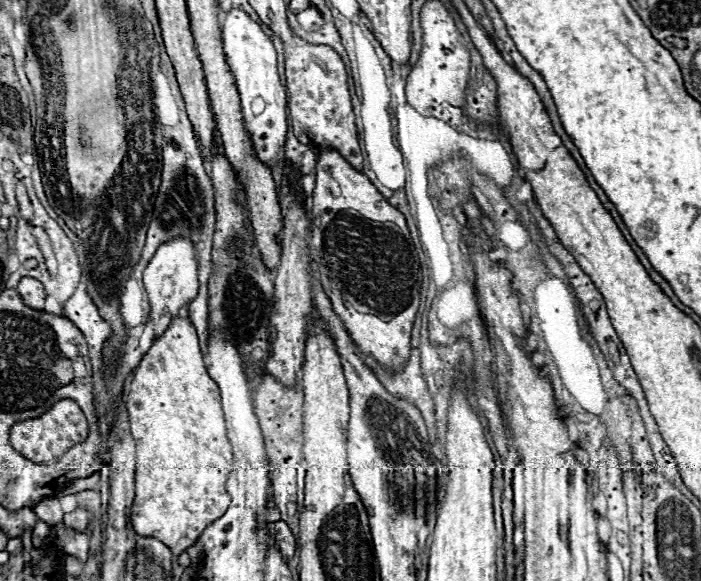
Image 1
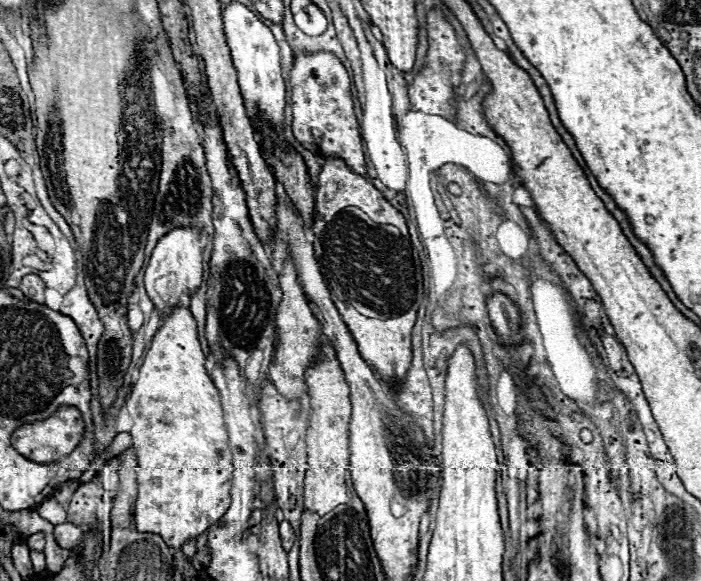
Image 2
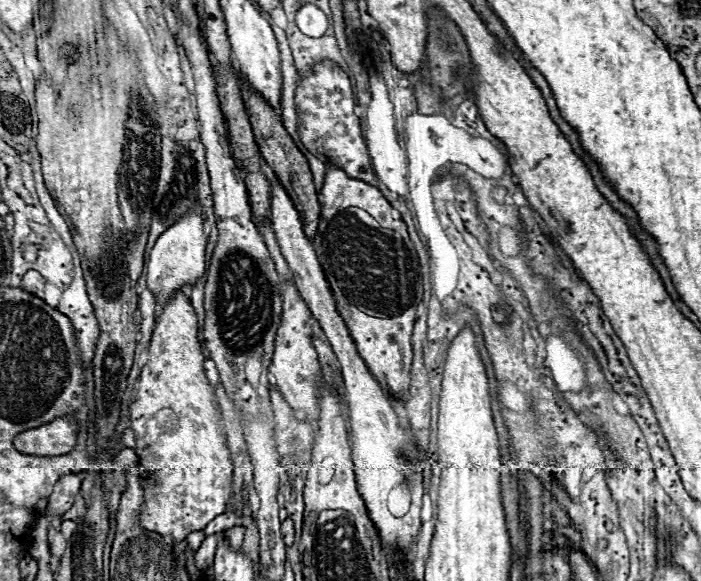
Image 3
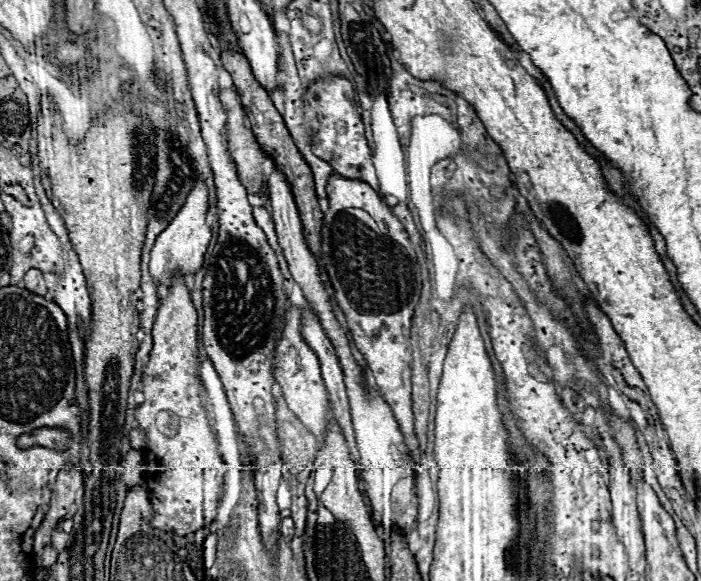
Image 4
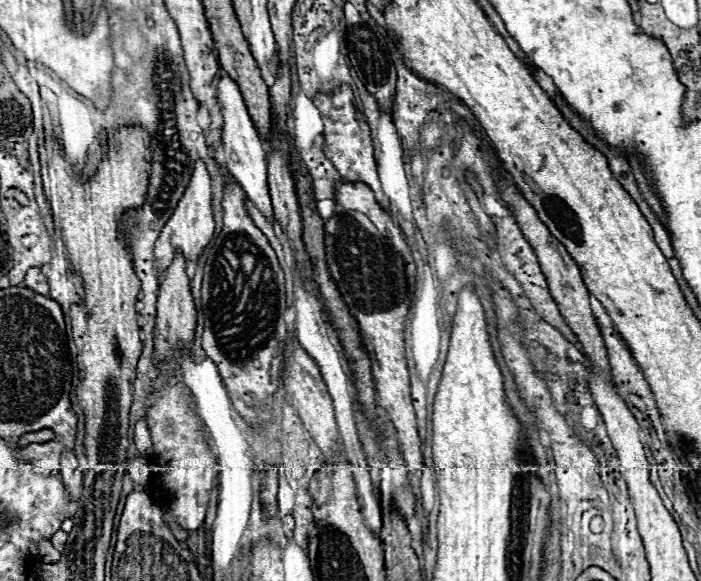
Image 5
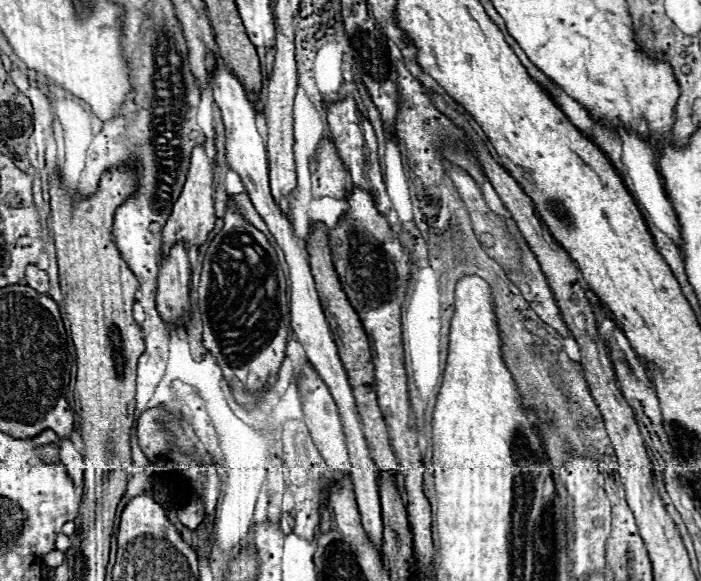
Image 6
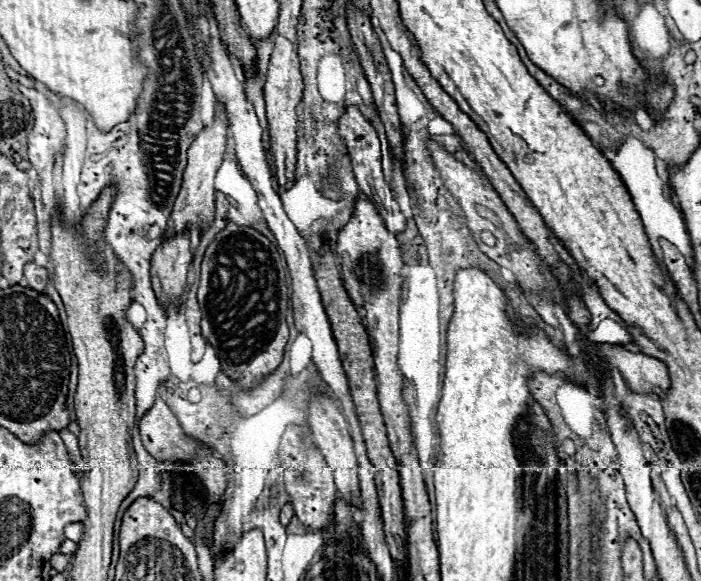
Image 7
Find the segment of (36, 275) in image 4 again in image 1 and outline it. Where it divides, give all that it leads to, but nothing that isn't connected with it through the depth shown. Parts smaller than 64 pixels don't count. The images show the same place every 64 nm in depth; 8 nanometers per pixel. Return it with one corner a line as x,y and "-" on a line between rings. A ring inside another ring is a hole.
22,278
20,284
18,284
18,294
20,298
24,300
24,304
28,304
30,308
36,308
36,310
42,310
44,308
44,288
42,288
42,282
38,282
36,278

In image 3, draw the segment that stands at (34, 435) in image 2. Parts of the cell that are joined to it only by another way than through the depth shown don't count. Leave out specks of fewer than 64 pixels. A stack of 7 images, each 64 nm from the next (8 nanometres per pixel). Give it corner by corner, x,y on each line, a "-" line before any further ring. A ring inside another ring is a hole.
60,416
38,428
18,432
14,436
14,446
24,454
38,456
62,456
76,446
78,424
74,416

